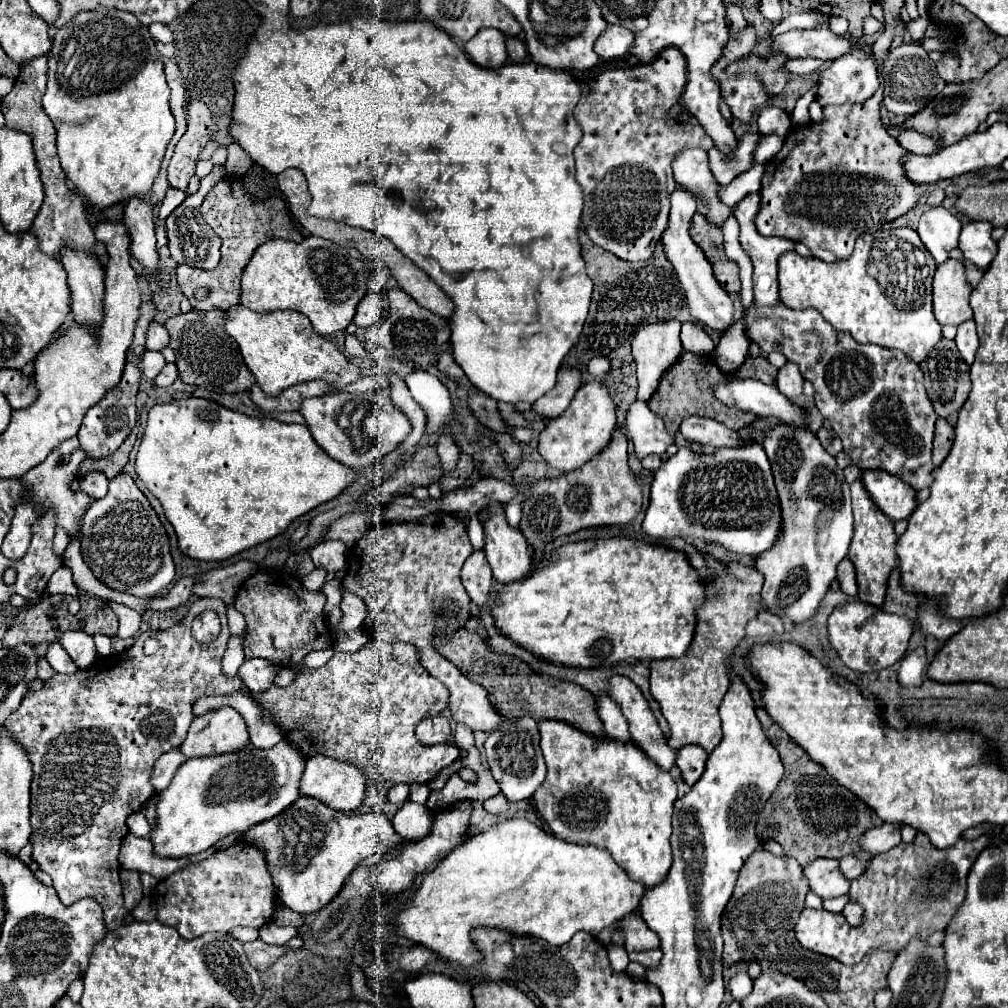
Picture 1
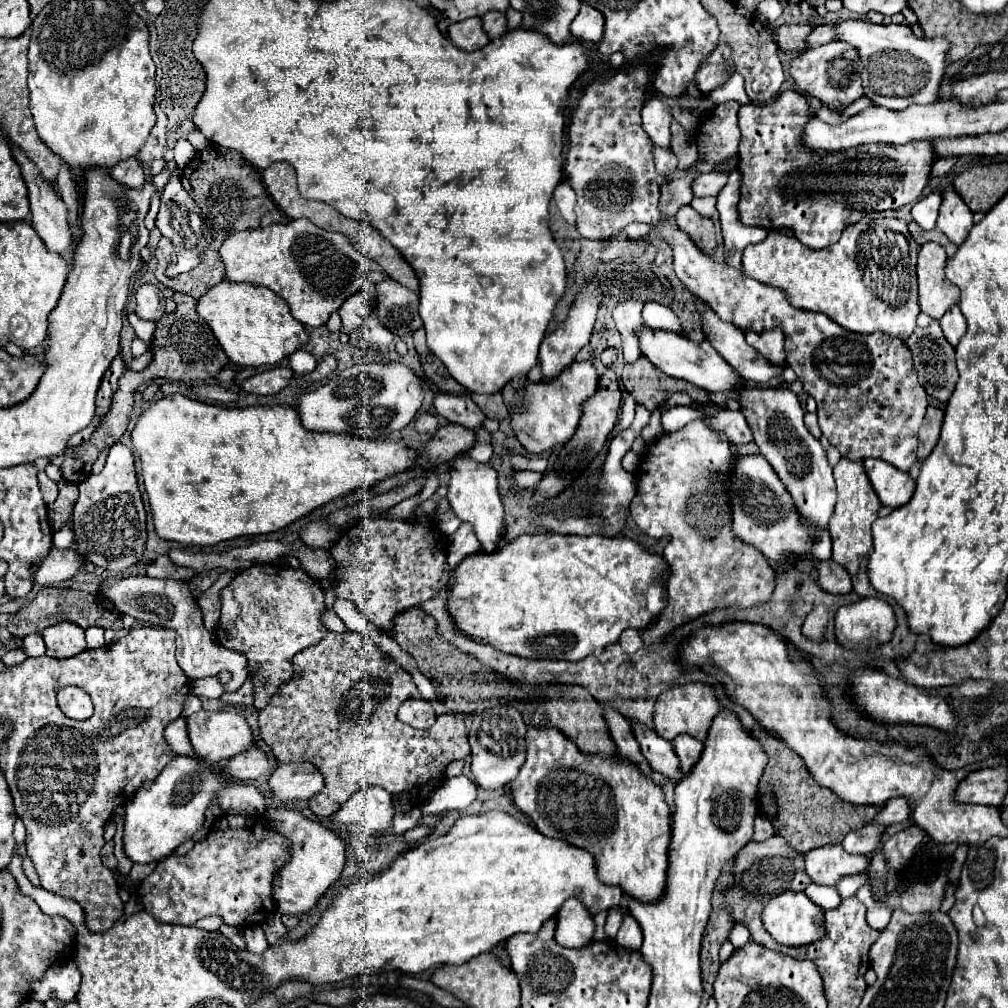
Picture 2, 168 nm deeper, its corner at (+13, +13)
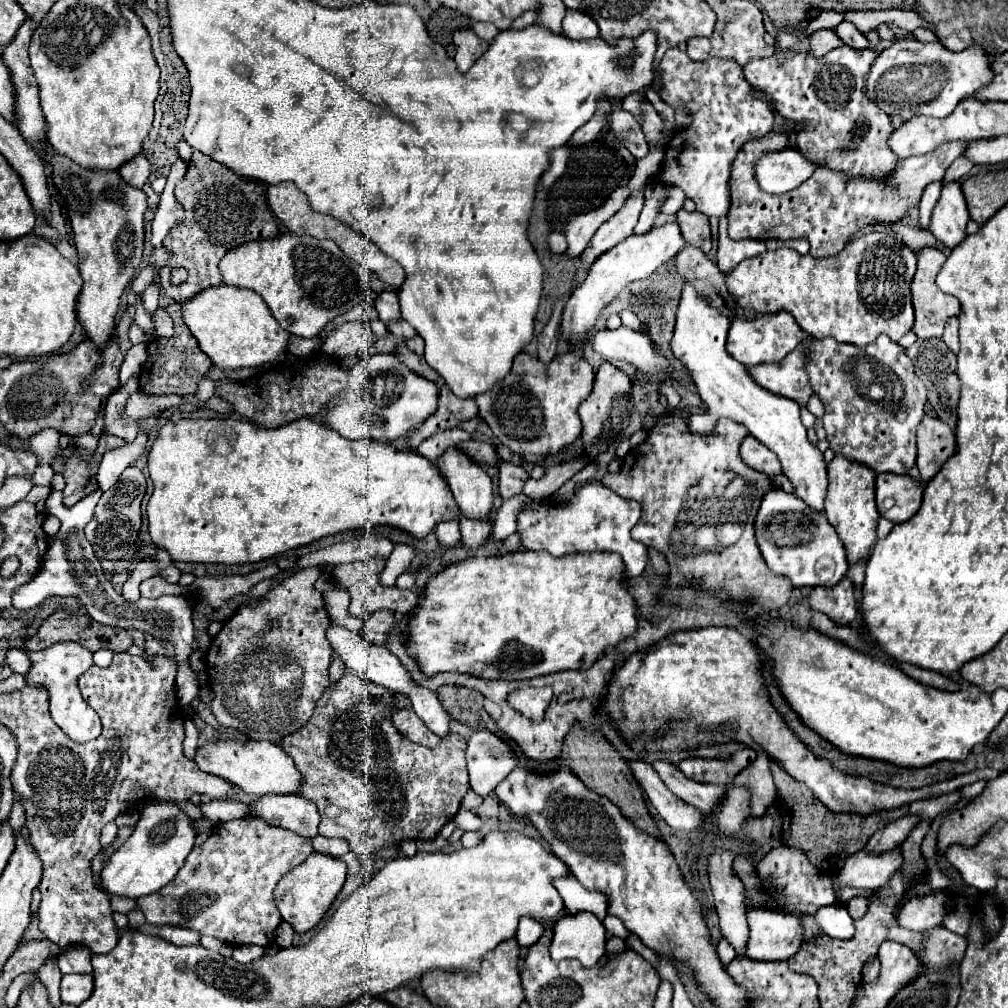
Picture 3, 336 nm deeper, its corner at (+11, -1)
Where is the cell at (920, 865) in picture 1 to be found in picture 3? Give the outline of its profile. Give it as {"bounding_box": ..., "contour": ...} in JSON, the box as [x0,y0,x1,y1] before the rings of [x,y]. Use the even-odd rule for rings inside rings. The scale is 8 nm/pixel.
{"bounding_box":[746,908,802,960],"contour":[[[772,908],[748,910],[750,940],[746,956],[752,960],[790,960],[802,948],[802,920],[798,914]]]}

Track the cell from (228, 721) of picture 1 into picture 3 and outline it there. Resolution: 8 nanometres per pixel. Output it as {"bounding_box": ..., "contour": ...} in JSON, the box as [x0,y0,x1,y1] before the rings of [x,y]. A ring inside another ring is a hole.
{"bounding_box":[194,740,300,794],"contour":[[[208,740],[198,748],[194,762],[208,774],[220,776],[248,794],[294,794],[300,786],[300,772],[286,752],[266,740]]]}

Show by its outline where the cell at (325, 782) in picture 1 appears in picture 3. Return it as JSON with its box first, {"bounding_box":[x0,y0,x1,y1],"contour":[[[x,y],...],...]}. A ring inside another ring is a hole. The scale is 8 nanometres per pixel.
{"bounding_box":[250,794,318,840],"contour":[[[266,794],[254,802],[250,810],[268,824],[292,830],[302,838],[314,840],[318,836],[318,808],[300,794]]]}

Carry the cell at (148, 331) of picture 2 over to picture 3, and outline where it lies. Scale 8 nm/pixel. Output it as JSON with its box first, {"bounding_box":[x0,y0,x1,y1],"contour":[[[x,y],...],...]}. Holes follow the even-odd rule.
{"bounding_box":[134,298,154,334],"contour":[[[138,298],[138,306],[136,306],[136,318],[134,318],[134,322],[136,322],[136,326],[138,326],[138,328],[142,328],[146,334],[152,334],[152,332],[154,332],[154,322],[152,322],[152,318],[146,314],[146,310],[142,308],[140,298]]]}

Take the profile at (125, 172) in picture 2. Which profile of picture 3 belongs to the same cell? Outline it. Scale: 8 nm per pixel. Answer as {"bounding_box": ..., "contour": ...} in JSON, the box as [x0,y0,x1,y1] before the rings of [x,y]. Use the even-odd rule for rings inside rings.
{"bounding_box":[118,154,150,188],"contour":[[[138,154],[134,160],[130,160],[130,164],[122,164],[118,174],[126,184],[142,188],[150,176],[150,162],[146,160],[144,154]]]}

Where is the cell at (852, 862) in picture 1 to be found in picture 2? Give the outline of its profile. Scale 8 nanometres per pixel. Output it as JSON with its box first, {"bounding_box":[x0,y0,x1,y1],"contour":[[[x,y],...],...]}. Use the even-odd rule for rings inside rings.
{"bounding_box":[842,822,888,854],"contour":[[[870,822],[870,824],[862,826],[860,830],[850,832],[844,838],[842,846],[850,854],[872,854],[878,848],[880,838],[886,832],[886,828],[888,826],[876,826],[876,822]]]}

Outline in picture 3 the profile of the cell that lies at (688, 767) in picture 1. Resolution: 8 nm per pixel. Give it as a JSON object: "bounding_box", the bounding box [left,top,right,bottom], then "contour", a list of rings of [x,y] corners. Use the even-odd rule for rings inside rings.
{"bounding_box":[678,748,756,784],"contour":[[[750,748],[738,750],[730,762],[720,762],[714,758],[686,758],[678,764],[682,774],[700,784],[732,784],[734,776],[754,760],[756,752]]]}

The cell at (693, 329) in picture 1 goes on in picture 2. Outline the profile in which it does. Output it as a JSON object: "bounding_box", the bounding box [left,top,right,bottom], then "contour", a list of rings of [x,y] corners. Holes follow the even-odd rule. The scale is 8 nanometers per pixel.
{"bounding_box":[642,302,682,334],"contour":[[[646,302],[644,304],[642,320],[650,328],[664,328],[664,330],[672,330],[676,334],[682,332],[678,316],[670,308],[666,308],[666,306],[658,304],[658,302]]]}

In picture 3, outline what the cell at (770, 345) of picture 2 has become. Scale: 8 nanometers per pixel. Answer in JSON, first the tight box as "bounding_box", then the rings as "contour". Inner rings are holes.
{"bounding_box":[728,312,808,366],"contour":[[[776,312],[760,316],[760,320],[754,322],[742,322],[734,320],[728,332],[728,352],[742,362],[744,366],[756,366],[764,362],[780,362],[784,360],[808,334],[796,324],[796,320],[788,312]]]}

